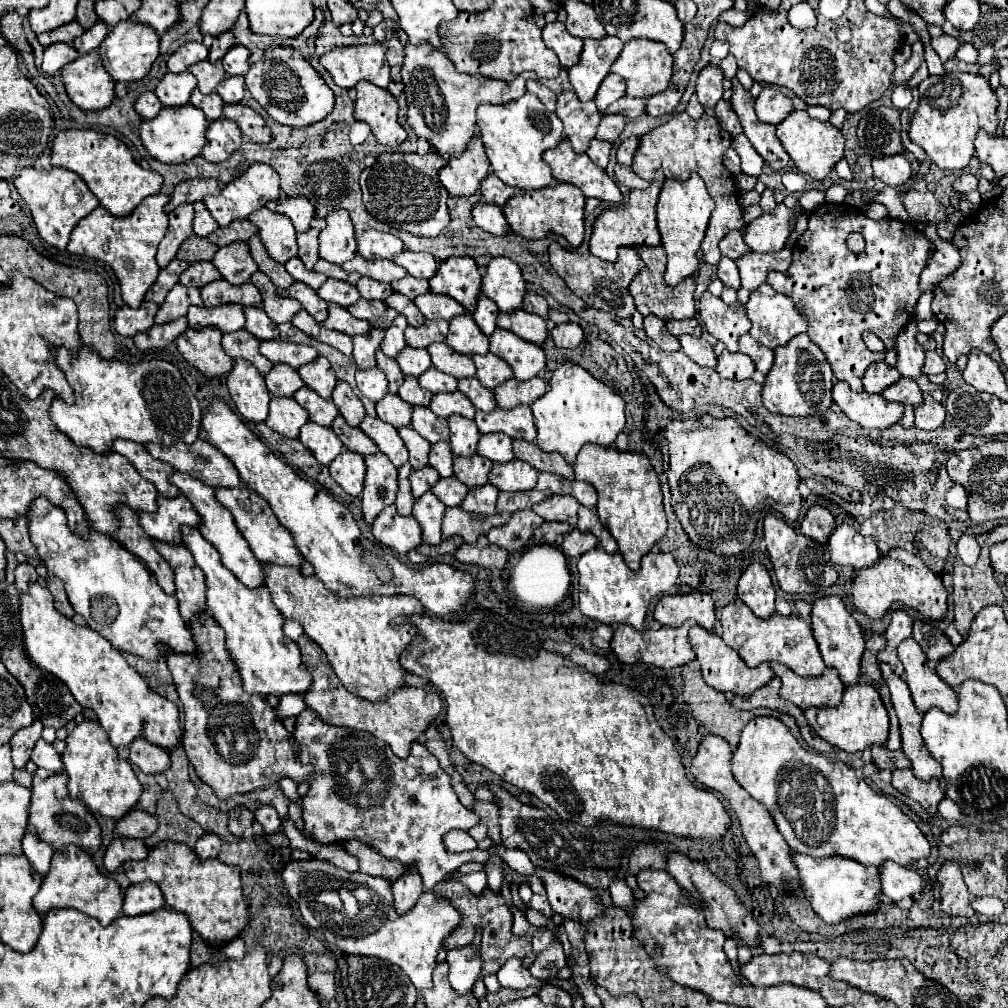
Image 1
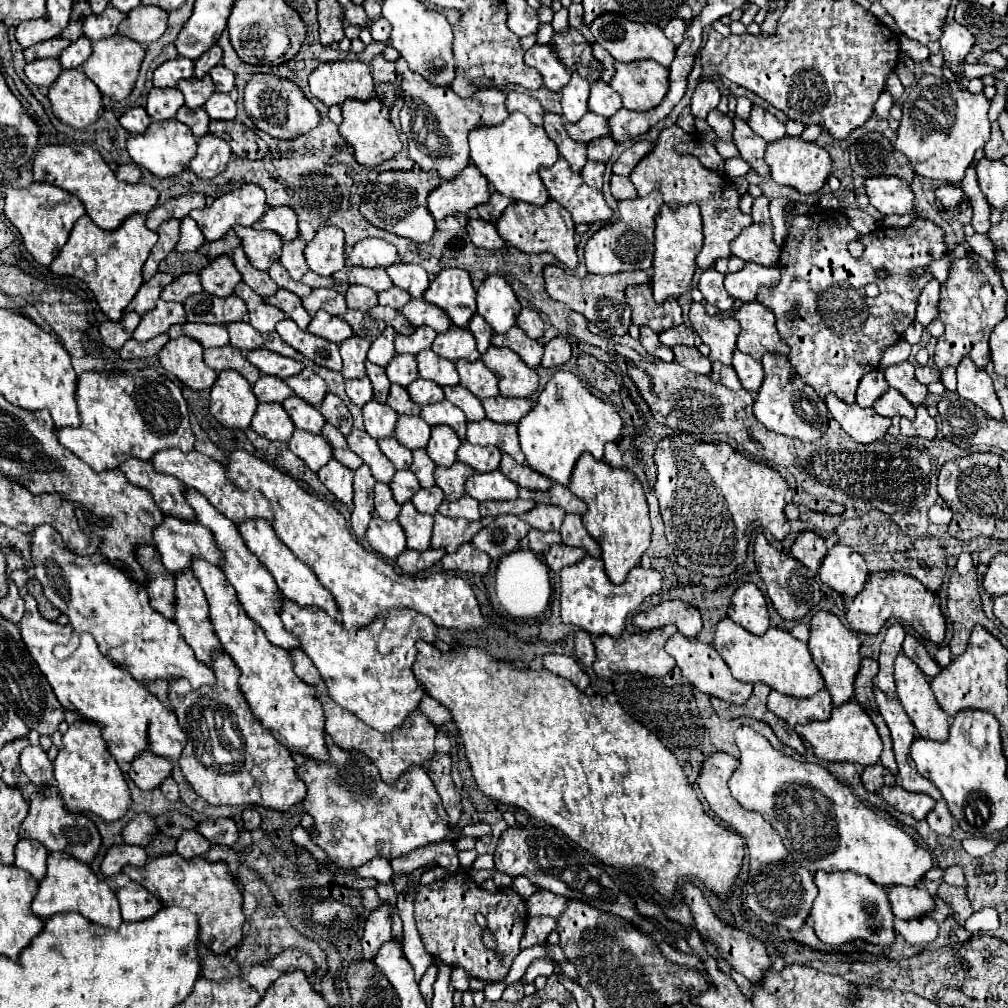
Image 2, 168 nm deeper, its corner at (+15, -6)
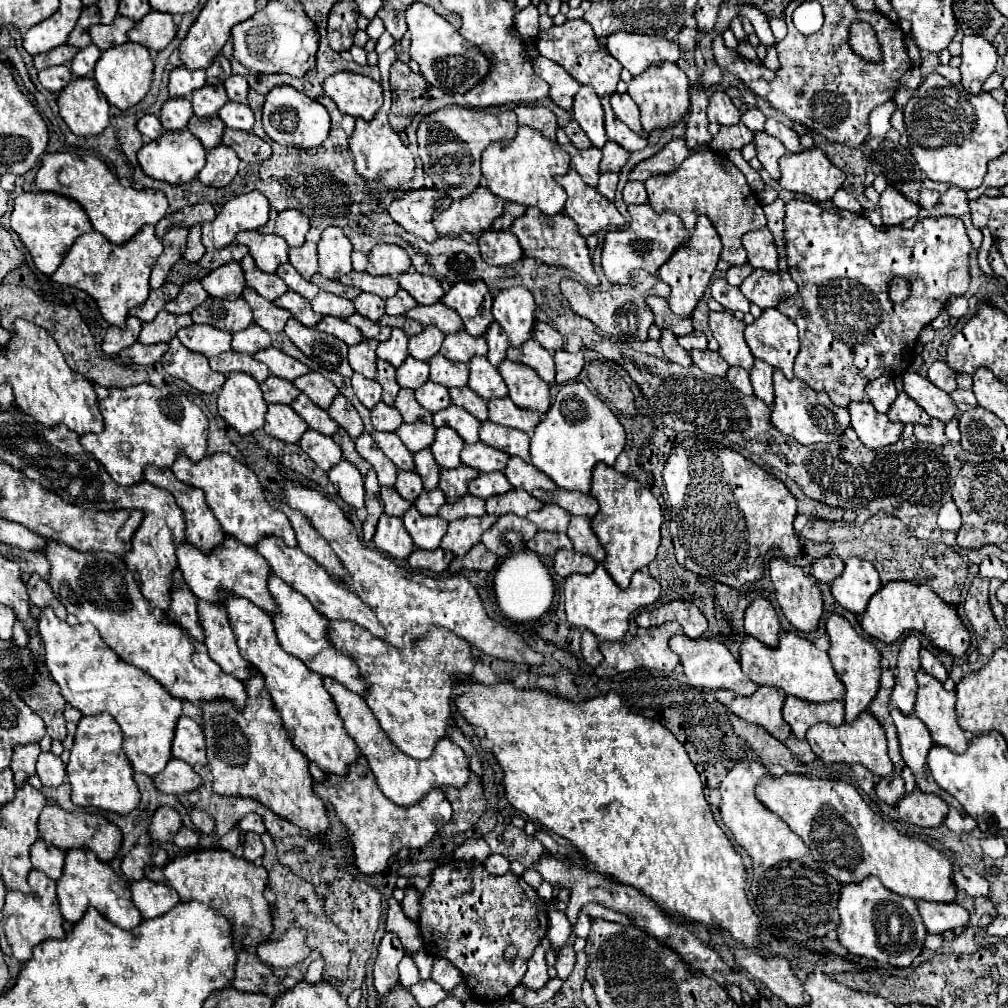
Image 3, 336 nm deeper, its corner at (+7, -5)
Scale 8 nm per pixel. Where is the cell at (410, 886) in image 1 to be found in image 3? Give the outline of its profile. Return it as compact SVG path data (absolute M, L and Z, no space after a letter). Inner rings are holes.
M384 933L378 959L374 963L374 987L378 995L384 995L398 983L398 963L404 957L404 949L394 933Z

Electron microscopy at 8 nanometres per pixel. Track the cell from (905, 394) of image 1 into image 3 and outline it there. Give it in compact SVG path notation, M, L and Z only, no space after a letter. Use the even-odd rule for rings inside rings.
M900 393L896 397L896 401L892 403L888 417L892 421L902 421L902 423L920 423L920 425L928 425L930 417L928 413L924 413L920 409L920 405L916 405L906 393Z

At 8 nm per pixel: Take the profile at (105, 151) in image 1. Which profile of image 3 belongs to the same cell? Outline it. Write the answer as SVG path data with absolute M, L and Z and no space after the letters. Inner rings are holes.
M48 153L40 163L34 183L38 191L58 193L80 203L92 227L114 245L128 243L144 225L156 225L168 209L168 199L164 193L154 189L134 191L132 187L120 185L118 177L106 167L106 163L92 155L76 159L76 155L70 153Z

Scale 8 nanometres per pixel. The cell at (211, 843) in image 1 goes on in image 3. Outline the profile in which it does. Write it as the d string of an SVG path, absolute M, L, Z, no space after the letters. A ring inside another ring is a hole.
M182 827L174 837L174 845L180 849L194 849L198 847L198 841L200 841L200 833L190 827Z

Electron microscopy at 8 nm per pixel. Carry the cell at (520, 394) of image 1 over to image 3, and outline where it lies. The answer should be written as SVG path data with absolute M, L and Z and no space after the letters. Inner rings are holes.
M504 397L504 399L490 399L488 401L488 419L492 423L498 423L504 427L532 433L542 417L538 413L518 409L510 397Z

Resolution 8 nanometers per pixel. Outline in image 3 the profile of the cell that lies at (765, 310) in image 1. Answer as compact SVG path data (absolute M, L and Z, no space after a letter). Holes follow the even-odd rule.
M766 309L754 319L754 323L746 327L744 339L756 359L764 359L788 379L794 377L792 365L800 349L798 329L778 309Z

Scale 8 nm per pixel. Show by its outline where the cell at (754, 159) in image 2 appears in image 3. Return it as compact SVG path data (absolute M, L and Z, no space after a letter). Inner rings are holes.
M756 133L754 141L756 141L756 145L758 145L758 159L760 159L762 167L770 173L772 179L780 179L778 159L780 159L782 155L786 155L784 145L782 145L778 139L774 139L774 137L766 135L766 133Z

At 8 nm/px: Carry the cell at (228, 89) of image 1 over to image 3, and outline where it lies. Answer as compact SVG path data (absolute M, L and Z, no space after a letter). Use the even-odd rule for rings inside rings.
M228 101L218 117L226 123L226 127L230 129L240 129L240 131L252 131L252 125L254 125L254 113L248 105L244 103L232 103Z

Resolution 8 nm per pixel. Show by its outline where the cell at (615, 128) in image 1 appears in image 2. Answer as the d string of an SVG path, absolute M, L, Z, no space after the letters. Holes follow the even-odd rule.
M612 136L598 138L596 142L588 144L588 158L598 160L598 162L606 162L612 156L614 146L616 146L616 142L612 142Z

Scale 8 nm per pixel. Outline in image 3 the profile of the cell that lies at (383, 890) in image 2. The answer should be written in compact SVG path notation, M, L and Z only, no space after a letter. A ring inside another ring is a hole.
M418 951L418 953L412 953L412 959L416 961L416 965L418 965L418 969L420 969L420 979L430 979L434 957L428 955L426 951Z

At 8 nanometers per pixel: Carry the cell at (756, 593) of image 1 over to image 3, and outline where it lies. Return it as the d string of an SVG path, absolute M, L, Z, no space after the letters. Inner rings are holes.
M756 599L748 609L744 617L746 633L764 645L770 645L772 649L778 645L778 633L780 633L780 621L778 615L768 599Z

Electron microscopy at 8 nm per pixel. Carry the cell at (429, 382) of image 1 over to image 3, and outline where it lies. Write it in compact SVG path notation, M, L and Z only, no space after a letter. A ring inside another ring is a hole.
M428 381L428 383L424 383L422 387L416 389L416 399L430 413L442 411L442 409L446 409L450 405L448 389L444 385L436 385L432 381Z

